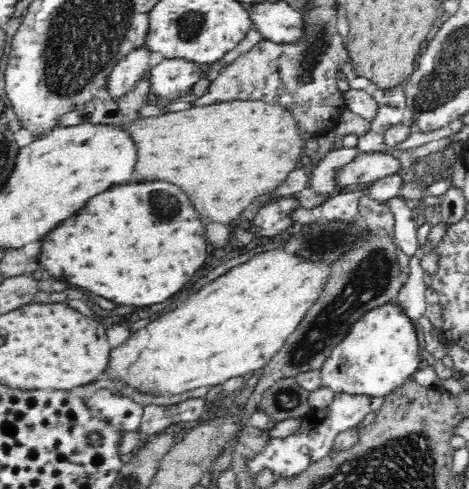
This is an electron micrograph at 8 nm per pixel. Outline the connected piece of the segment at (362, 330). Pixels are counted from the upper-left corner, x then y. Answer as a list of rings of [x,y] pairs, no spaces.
[[[390,300],[362,316],[342,343],[332,350],[320,368],[321,386],[331,388],[335,393],[385,398],[404,386],[418,371],[420,359],[415,321],[408,318],[394,300]]]

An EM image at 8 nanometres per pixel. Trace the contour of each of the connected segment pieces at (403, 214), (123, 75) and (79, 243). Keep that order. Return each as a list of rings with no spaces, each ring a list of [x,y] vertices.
[[[396,198],[384,202],[394,215],[395,241],[407,257],[414,256],[417,252],[415,214],[411,204]]]
[[[144,44],[122,57],[109,76],[109,88],[106,95],[119,97],[134,90],[134,84],[142,78],[144,72],[150,69],[150,54],[152,49]]]
[[[170,182],[118,186],[106,194],[90,198],[90,202],[78,210],[78,214],[72,214],[68,220],[58,224],[48,238],[43,238],[39,259],[41,269],[56,280],[68,278],[74,284],[84,286],[118,304],[158,304],[182,290],[208,258],[209,242],[206,242],[204,224],[205,220],[200,220],[192,200],[180,186]]]

